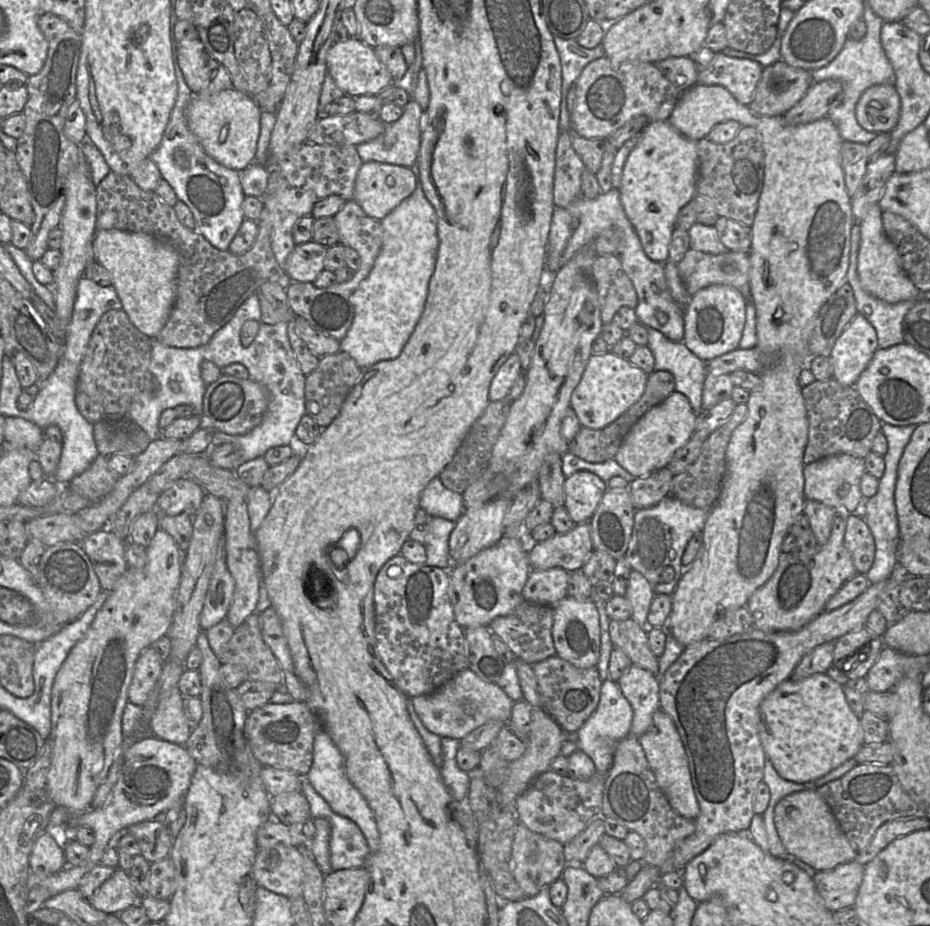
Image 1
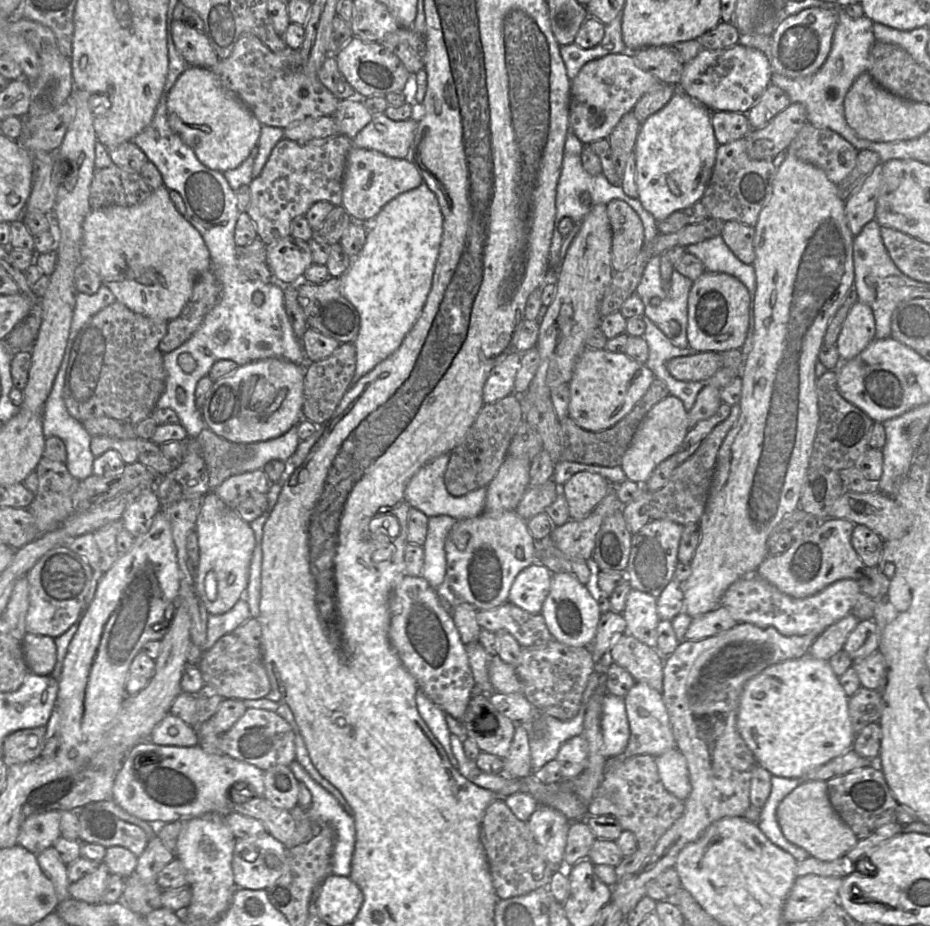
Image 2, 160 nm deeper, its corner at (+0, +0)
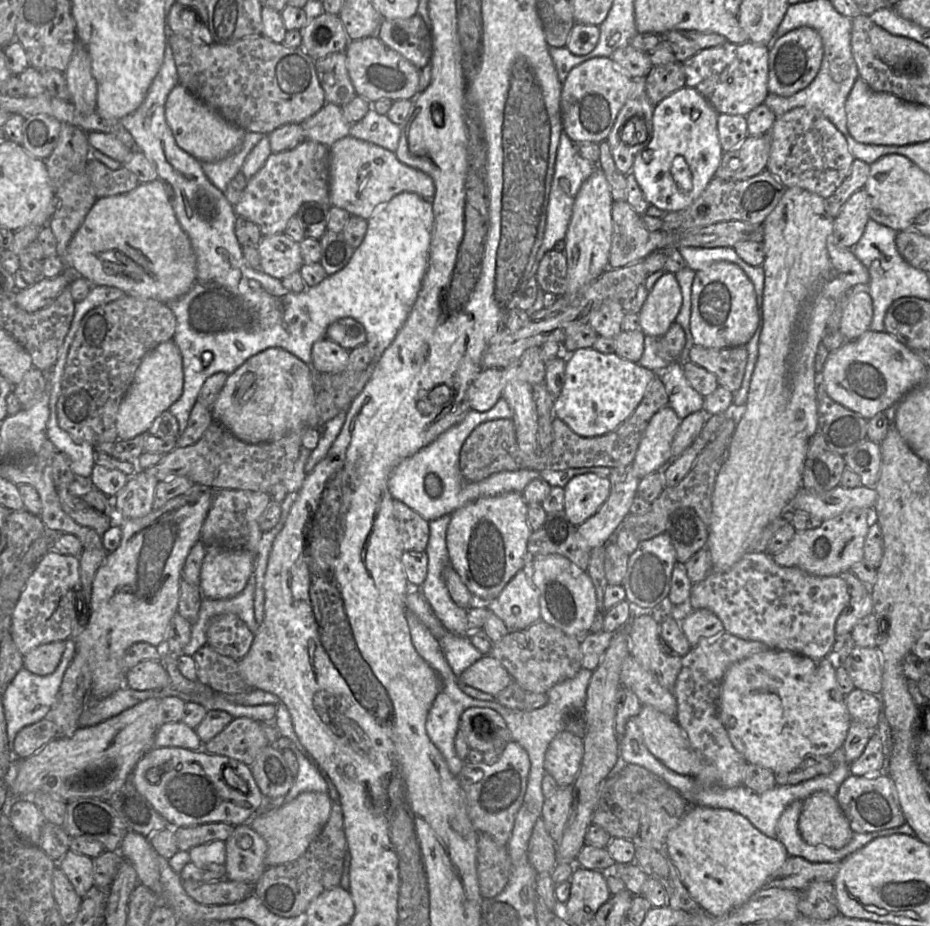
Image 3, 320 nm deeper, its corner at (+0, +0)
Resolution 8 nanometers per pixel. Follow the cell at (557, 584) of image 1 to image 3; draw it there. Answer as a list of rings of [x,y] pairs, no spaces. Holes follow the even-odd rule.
[[[525,569],[510,579],[488,607],[504,622],[509,632],[526,629],[541,620],[539,591]]]

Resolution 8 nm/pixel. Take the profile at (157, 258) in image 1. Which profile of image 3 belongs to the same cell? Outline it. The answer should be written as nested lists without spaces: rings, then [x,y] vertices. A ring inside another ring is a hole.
[[[159,180],[139,185],[130,192],[97,199],[67,249],[69,269],[92,286],[111,286],[133,297],[170,303],[186,294],[196,281],[196,255],[180,226],[168,198],[165,183]]]

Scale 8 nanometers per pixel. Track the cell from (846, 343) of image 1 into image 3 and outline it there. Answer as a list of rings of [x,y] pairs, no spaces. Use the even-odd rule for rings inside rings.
[[[867,287],[853,288],[855,293],[847,301],[840,322],[840,331],[847,341],[868,331],[873,318],[873,302]]]

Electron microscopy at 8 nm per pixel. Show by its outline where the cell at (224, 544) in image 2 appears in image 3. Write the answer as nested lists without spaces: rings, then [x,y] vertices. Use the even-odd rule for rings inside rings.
[[[209,547],[201,566],[203,597],[228,599],[238,595],[254,572],[256,555],[248,550]]]

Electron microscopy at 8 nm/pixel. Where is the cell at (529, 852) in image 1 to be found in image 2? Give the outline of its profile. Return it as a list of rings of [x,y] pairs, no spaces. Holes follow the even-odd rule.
[[[539,805],[527,823],[552,870],[565,870],[563,856],[571,822],[559,810]]]

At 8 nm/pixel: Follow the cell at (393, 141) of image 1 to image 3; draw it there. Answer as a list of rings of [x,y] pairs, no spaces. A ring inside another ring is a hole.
[[[373,105],[363,119],[351,124],[350,134],[353,137],[379,145],[394,153],[397,150],[401,135],[401,126],[392,122],[386,114],[379,114],[374,110]]]

